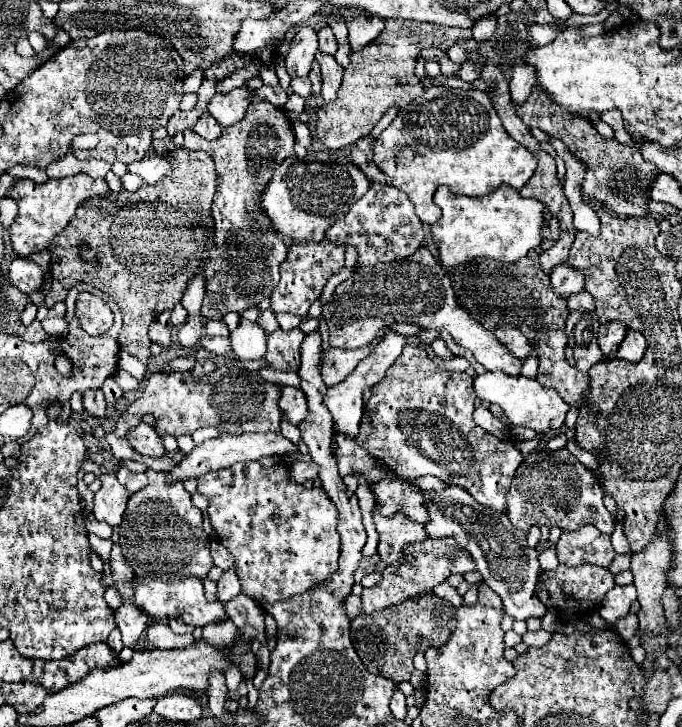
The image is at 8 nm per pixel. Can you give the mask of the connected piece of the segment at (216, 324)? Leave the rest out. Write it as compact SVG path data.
M207 321L205 333L207 333L209 337L215 337L215 335L227 337L227 335L229 335L229 329L227 329L227 325L225 325L223 321Z

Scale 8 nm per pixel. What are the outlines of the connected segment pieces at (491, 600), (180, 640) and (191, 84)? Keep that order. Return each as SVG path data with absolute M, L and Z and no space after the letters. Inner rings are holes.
M481 583L477 587L477 595L479 595L479 603L485 605L485 607L495 607L495 609L503 609L503 601L501 597L491 589L491 587L485 587L485 583Z
M153 623L147 629L147 639L153 649L181 649L195 643L193 635L175 635L167 625Z
M193 71L191 75L185 77L185 93L195 93L201 85L203 79L203 71Z

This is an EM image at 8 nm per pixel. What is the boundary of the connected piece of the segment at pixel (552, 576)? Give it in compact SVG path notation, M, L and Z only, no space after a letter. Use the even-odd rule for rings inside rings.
M559 565L553 571L543 571L541 575L541 587L549 591L555 603L555 613L559 615L573 615L573 613L585 613L595 609L605 593L615 587L615 577L609 573L607 567L597 567L597 565L579 565L579 567L565 567Z

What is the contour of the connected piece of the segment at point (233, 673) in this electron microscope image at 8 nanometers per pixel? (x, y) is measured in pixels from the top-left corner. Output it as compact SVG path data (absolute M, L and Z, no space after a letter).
M225 667L225 682L230 692L235 692L242 681L242 675L237 667Z

